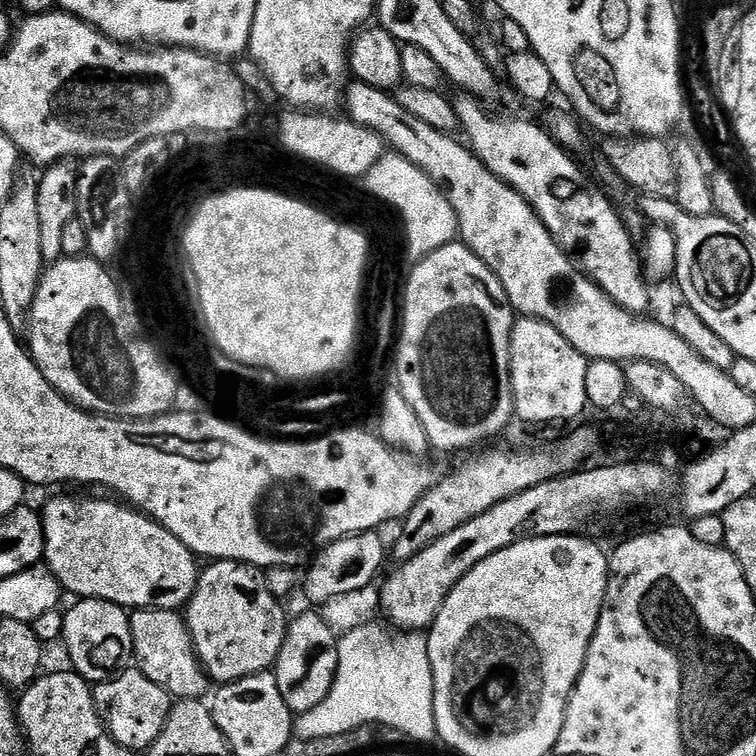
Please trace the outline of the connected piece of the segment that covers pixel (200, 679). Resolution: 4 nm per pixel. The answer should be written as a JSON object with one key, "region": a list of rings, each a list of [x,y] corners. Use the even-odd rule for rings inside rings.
{"region":[[[136,610],[131,613],[133,646],[135,648],[135,659],[140,659],[139,671],[144,673],[150,682],[162,686],[166,691],[172,693],[176,698],[200,698],[203,692],[210,685],[209,677],[198,659],[198,648],[194,643],[194,636],[188,633],[188,628],[184,625],[181,613],[176,610]]]}

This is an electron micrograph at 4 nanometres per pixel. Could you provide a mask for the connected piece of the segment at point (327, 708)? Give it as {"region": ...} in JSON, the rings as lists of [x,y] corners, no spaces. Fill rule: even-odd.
{"region":[[[412,636],[410,640],[397,643],[388,642],[360,658],[356,652],[347,654],[339,662],[335,681],[327,697],[310,711],[299,713],[294,720],[294,734],[300,742],[320,740],[332,736],[346,735],[350,732],[369,728],[372,724],[382,728],[401,731],[409,741],[428,742],[437,737],[435,722],[435,678],[433,676],[431,652],[427,641]]]}

